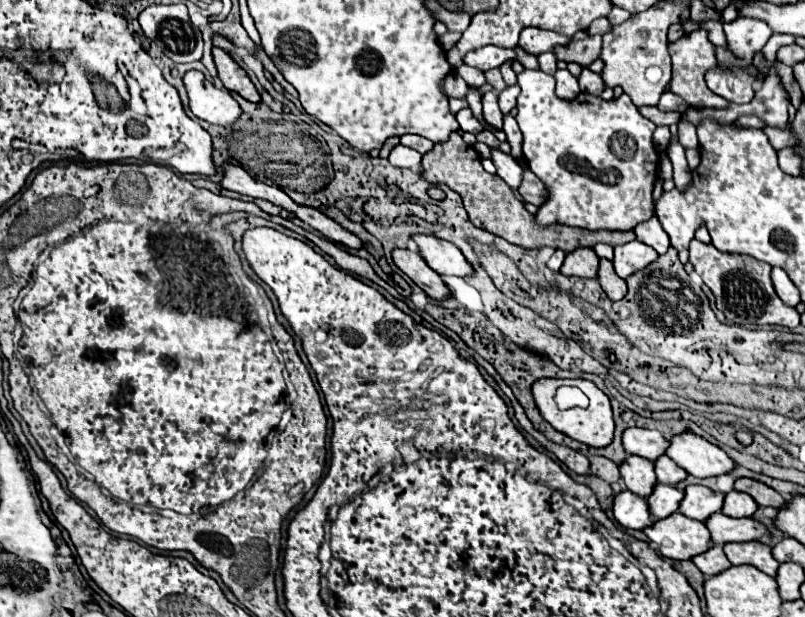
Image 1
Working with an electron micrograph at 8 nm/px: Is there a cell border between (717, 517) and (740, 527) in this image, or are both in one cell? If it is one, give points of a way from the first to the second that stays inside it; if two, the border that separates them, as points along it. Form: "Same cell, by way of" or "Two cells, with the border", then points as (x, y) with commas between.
Same cell, by way of (729, 523)

